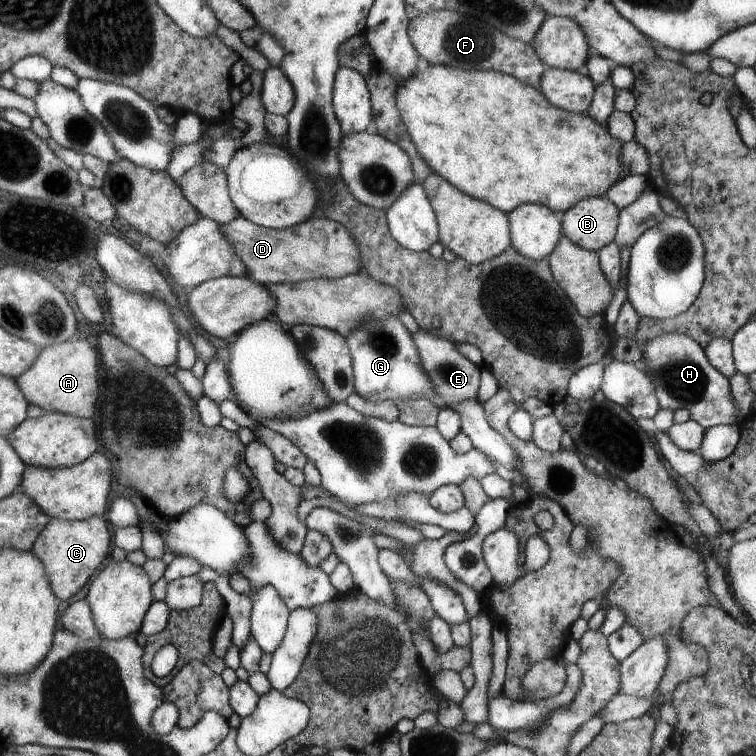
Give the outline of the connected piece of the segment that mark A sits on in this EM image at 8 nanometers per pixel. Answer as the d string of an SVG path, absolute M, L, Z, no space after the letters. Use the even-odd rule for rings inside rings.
M68 340L42 348L38 359L18 379L27 402L46 413L65 413L84 419L92 418L98 400L96 350L87 341Z

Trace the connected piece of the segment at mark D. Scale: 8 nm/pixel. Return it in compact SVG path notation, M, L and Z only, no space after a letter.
M239 215L219 228L247 269L244 277L257 284L266 286L273 283L294 283L315 277L336 279L362 270L362 257L359 256L354 237L342 224L326 220L326 216L322 220L307 219L295 227L268 229Z

